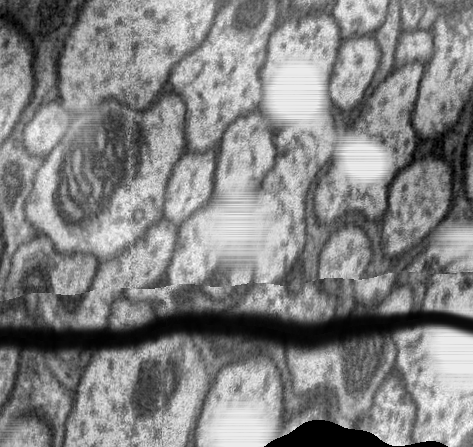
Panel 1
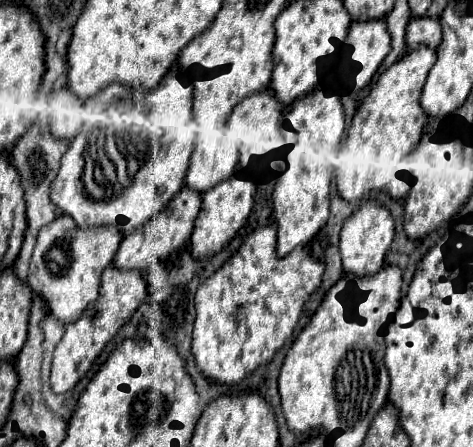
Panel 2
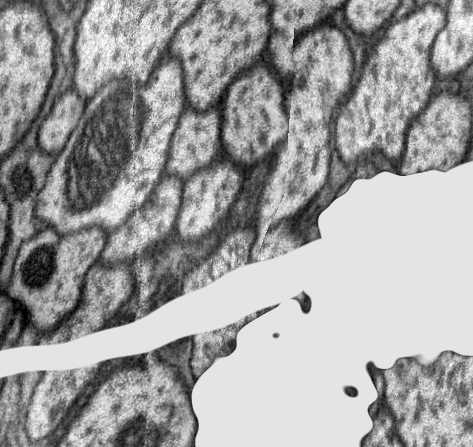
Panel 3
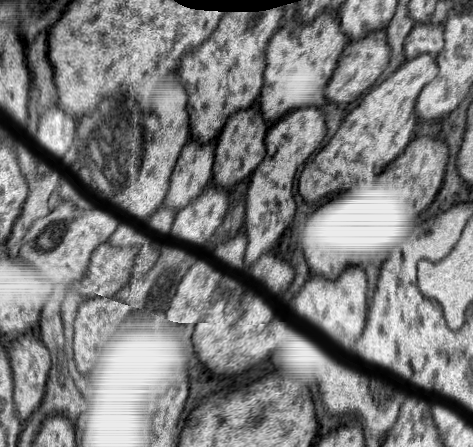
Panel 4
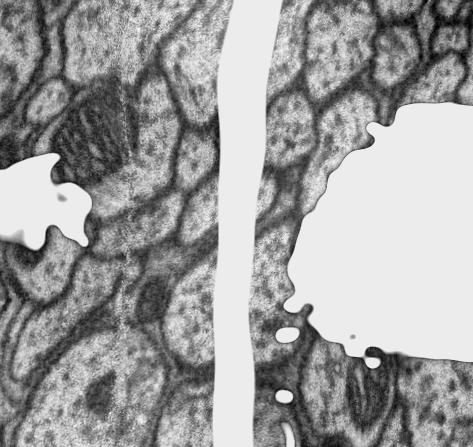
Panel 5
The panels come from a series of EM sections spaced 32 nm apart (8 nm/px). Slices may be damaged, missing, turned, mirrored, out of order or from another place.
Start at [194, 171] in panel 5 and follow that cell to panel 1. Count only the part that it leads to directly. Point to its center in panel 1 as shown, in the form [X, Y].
[192, 184]

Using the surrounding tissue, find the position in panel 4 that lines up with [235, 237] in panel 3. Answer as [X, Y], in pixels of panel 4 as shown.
[224, 250]

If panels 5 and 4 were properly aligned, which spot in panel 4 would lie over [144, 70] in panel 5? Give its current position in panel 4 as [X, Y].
[161, 80]

